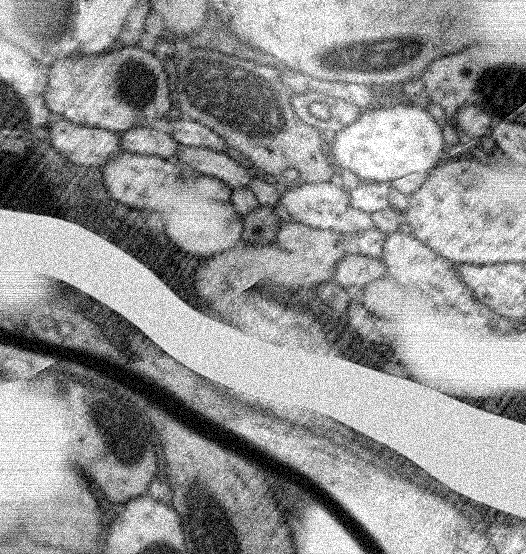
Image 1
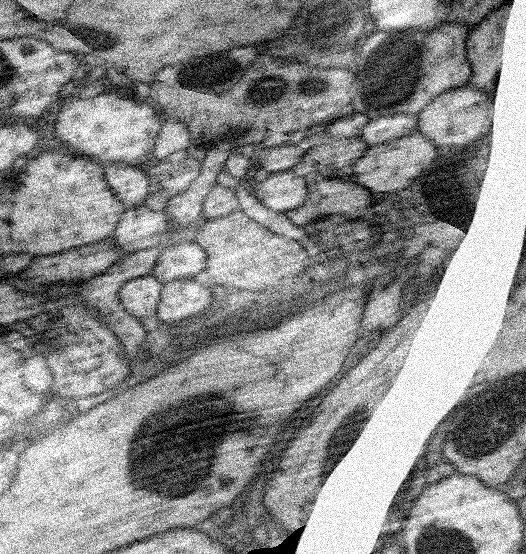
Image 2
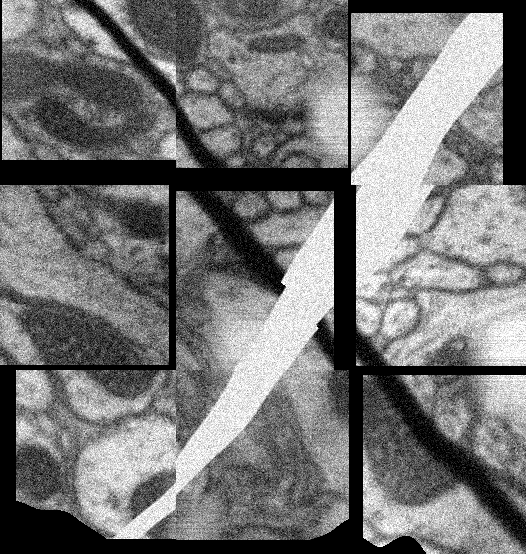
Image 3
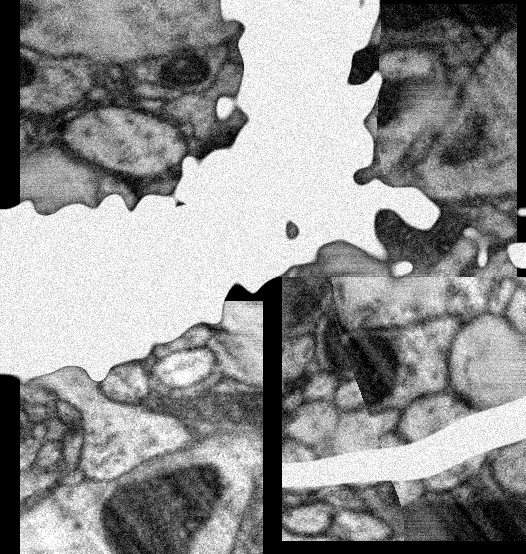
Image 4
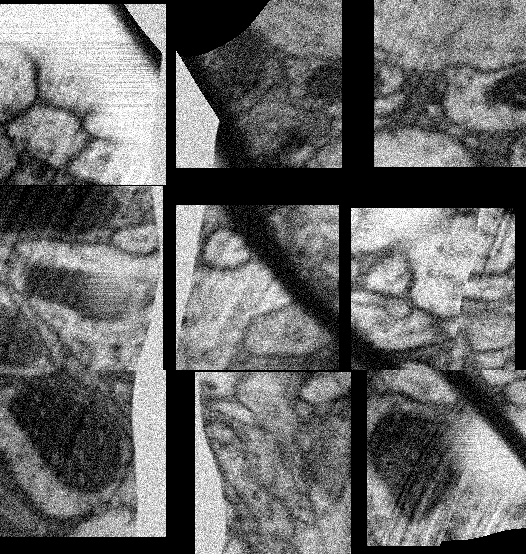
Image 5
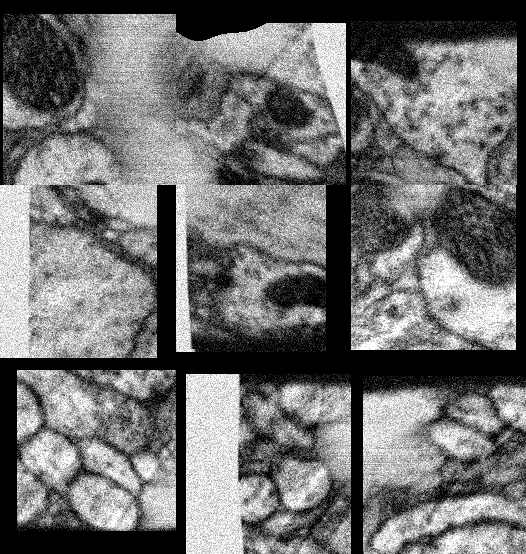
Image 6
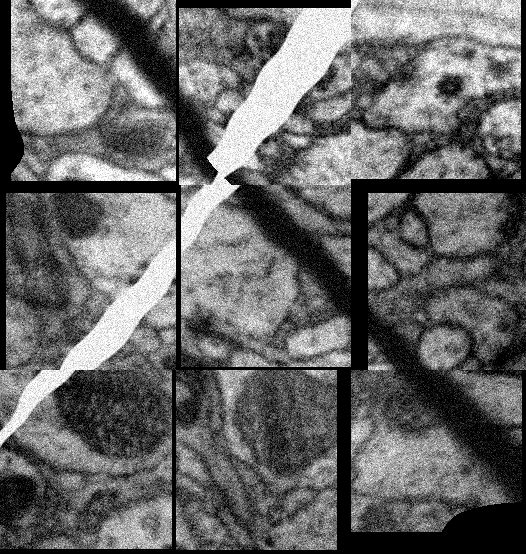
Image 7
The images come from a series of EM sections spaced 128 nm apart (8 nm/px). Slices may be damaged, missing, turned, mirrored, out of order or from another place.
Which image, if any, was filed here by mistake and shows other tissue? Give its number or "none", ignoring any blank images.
none

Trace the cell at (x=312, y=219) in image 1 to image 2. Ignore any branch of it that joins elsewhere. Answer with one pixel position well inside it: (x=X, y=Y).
(x=173, y=178)

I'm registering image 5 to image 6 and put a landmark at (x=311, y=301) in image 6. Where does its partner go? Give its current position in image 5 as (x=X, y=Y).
(x=509, y=101)

